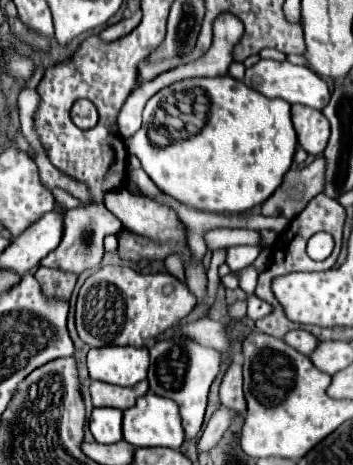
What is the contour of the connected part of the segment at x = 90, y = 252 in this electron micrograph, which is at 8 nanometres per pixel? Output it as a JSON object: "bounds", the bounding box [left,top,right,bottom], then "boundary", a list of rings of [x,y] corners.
{"bounds":[41,202,123,274],"boundary":[[[89,202],[79,208],[67,210],[63,240],[53,252],[49,252],[41,260],[41,266],[51,266],[51,268],[65,270],[65,272],[75,272],[75,274],[81,274],[85,268],[95,268],[95,266],[99,266],[99,262],[103,258],[103,238],[107,234],[117,234],[121,228],[123,226],[121,226],[119,218],[113,216],[103,204],[97,206],[95,202]]]}

